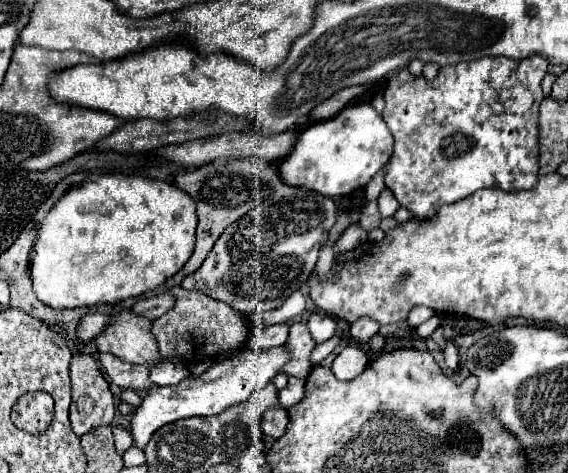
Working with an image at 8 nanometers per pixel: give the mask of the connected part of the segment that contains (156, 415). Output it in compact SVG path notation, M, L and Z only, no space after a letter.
M286 346L270 350L244 350L224 362L214 364L200 376L184 378L176 386L152 386L142 398L142 404L138 406L130 426L134 444L138 448L144 448L144 444L152 438L152 434L164 424L190 416L214 416L232 404L240 404L252 392L266 386L278 374L278 368L282 364L286 364Z

